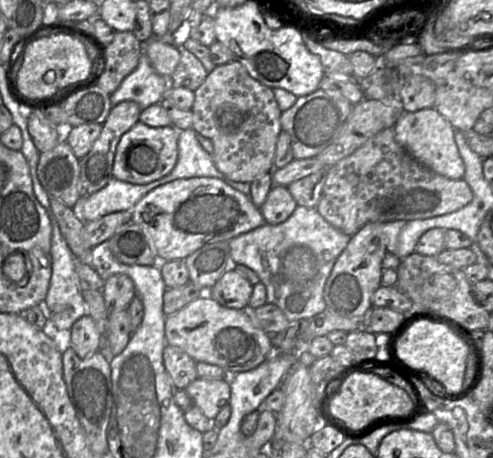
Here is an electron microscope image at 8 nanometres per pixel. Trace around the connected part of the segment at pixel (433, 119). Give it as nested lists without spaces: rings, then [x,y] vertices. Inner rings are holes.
[[[434,107],[403,112],[393,127],[397,143],[417,162],[448,179],[463,179],[465,166],[454,139],[455,128]]]

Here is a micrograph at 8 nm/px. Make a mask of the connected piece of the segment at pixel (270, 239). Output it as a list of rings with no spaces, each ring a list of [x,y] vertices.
[[[297,206],[292,215],[284,222],[277,224],[277,225],[270,225],[265,223],[264,225],[251,230],[247,233],[243,233],[229,241],[230,246],[230,258],[231,258],[231,264],[237,265],[242,264],[250,269],[252,269],[257,276],[259,277],[259,280],[261,283],[263,283],[266,287],[266,302],[269,304],[274,304],[277,307],[279,307],[282,312],[285,314],[286,318],[290,323],[298,321],[300,319],[311,319],[315,315],[323,312],[326,309],[326,303],[324,300],[324,287],[326,284],[326,281],[333,269],[334,264],[336,263],[336,260],[340,256],[340,254],[343,252],[343,250],[346,248],[347,244],[350,241],[351,236],[348,236],[341,232],[340,230],[334,228],[331,226],[316,210],[316,208],[309,208],[305,206]]]

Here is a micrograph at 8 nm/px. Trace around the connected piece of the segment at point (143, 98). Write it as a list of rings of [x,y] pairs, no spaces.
[[[143,52],[136,69],[110,95],[110,102],[114,107],[124,101],[134,101],[143,110],[160,103],[169,90],[169,79],[155,71]]]

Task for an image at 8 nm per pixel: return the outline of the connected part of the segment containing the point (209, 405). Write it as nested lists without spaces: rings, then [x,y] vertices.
[[[196,378],[185,389],[193,406],[214,420],[230,401],[231,388],[224,379]]]

